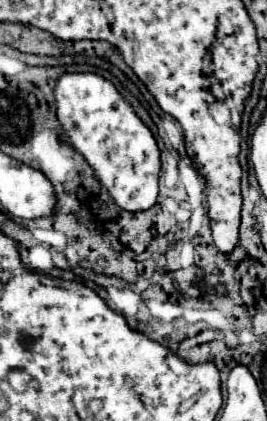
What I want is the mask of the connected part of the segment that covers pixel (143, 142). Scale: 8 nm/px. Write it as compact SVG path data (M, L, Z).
M64 74L56 84L56 106L58 120L64 128L64 142L72 144L72 148L88 160L88 164L96 170L100 184L110 192L114 202L118 202L118 206L128 212L152 208L158 196L160 150L150 128L134 114L130 104L114 88L114 84L96 74Z

